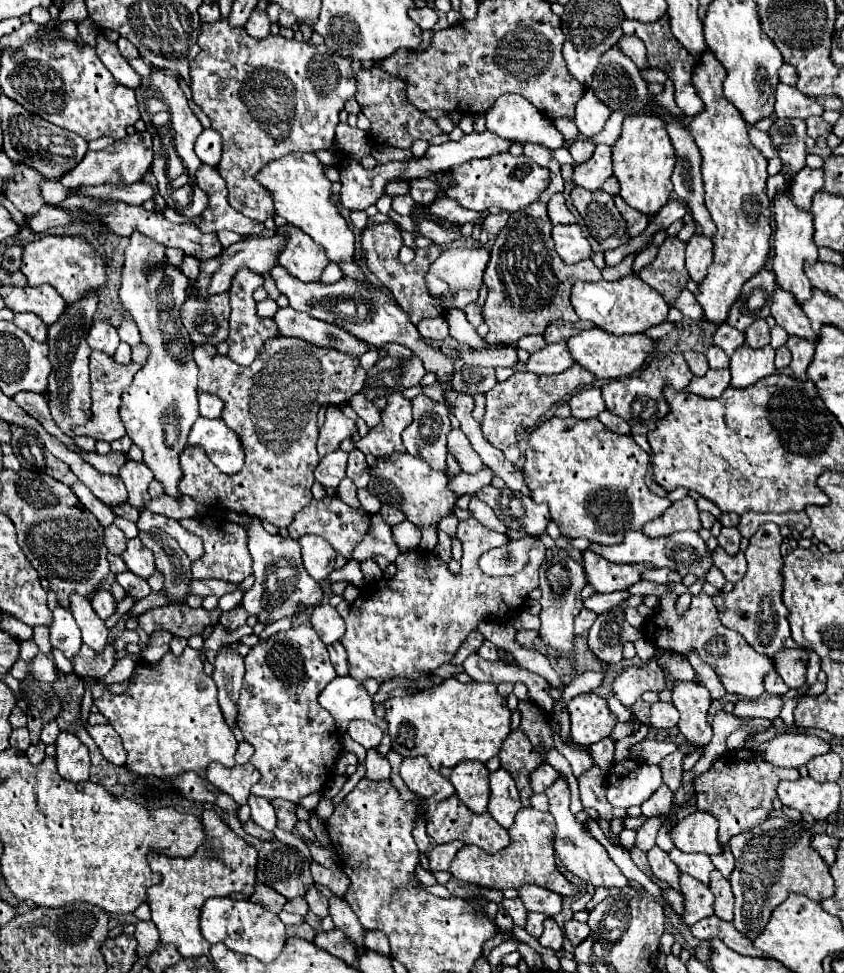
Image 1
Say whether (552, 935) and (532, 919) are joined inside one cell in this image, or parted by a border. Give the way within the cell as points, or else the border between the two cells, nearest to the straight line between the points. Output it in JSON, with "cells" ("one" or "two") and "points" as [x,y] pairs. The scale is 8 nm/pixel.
{"cells":"two","points":[[538,939],[541,937],[541,934],[543,933],[544,921],[548,917]]}

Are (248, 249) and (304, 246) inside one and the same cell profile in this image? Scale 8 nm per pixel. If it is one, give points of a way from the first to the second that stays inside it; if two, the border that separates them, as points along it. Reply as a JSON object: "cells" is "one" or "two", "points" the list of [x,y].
{"cells":"two","points":[[276,235],[282,235],[282,237],[286,239],[285,249],[282,249],[282,252],[278,253],[278,265]]}

